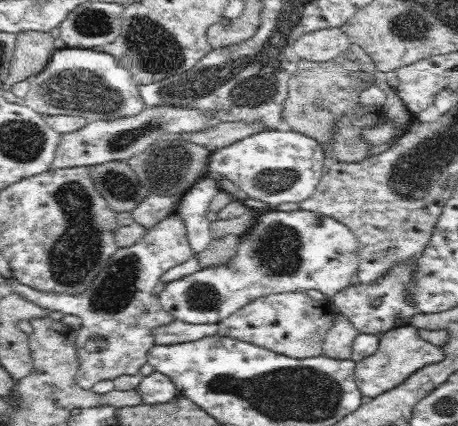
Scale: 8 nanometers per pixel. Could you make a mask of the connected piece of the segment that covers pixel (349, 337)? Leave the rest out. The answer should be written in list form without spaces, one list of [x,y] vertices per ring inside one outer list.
[[[341,315],[334,316],[334,324],[323,338],[323,355],[334,359],[351,359],[351,343],[357,331]]]

